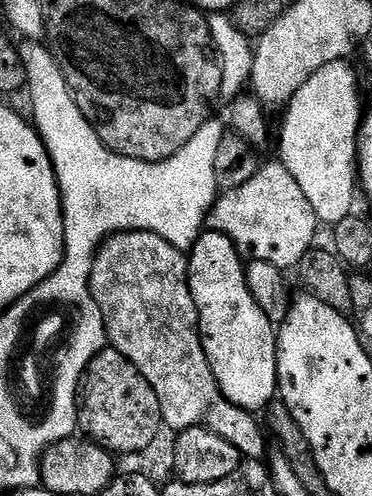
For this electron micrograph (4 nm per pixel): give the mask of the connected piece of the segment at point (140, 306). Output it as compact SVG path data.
M140 229L108 237L95 256L91 293L101 307L110 348L121 351L121 355L125 355L125 359L129 359L133 367L137 367L137 371L149 379L149 387L153 387L157 403L161 403L161 415L166 428L174 431L193 427L208 429L221 435L221 439L229 439L229 443L233 443L239 454L247 459L259 459L264 456L263 452L268 452L267 441L263 438L264 426L260 422L259 426L250 412L235 406L225 397L210 369L199 333L199 310L190 293L188 254L184 250L173 247L173 243L161 239L161 235Z

